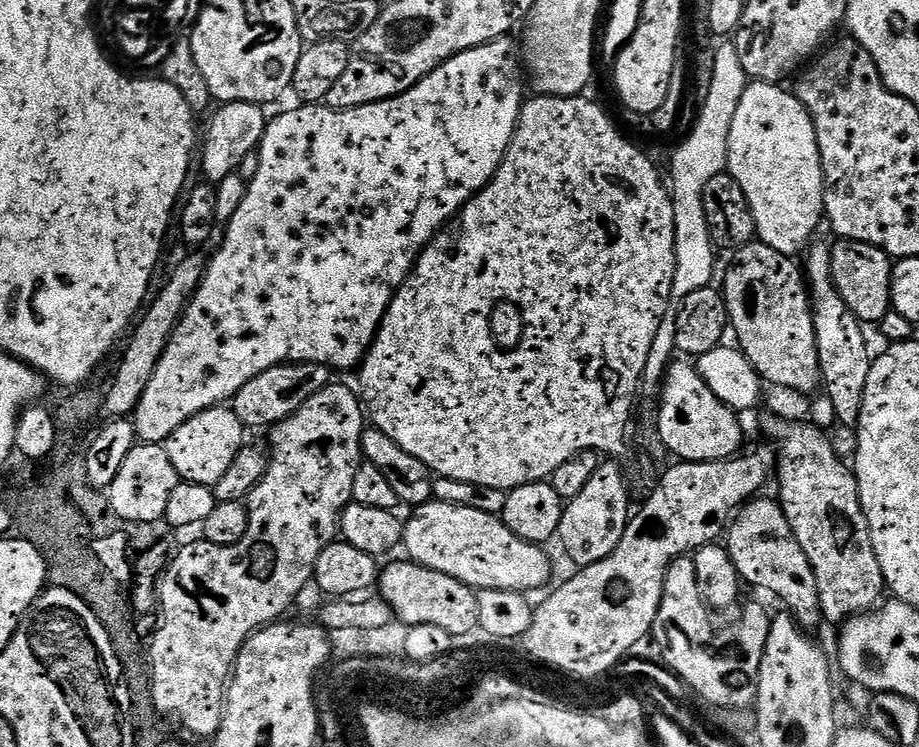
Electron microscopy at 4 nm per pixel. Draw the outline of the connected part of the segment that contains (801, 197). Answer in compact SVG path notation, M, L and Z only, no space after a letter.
M759 82L749 83L747 90L742 94L738 102L738 110L734 110L734 122L730 122L730 134L728 135L728 166L726 169L728 175L742 186L742 194L746 194L746 202L752 211L754 226L756 227L756 236L759 243L770 246L778 250L783 256L795 257L796 252L800 252L808 244L808 239L816 232L816 227L822 224L825 219L824 214L824 175L822 174L822 162L820 161L820 151L818 150L818 138L816 137L816 121L810 118L806 106L791 91L788 92L780 84L762 84Z

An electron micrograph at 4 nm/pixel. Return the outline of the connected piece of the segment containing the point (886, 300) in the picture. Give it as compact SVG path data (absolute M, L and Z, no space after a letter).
M837 239L835 243L830 271L838 294L842 294L842 302L846 302L846 306L861 325L879 325L880 319L892 306L890 282L893 261L878 246L870 246L866 242Z

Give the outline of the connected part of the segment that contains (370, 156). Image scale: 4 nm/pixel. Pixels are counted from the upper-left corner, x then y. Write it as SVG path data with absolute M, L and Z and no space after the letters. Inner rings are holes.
M508 38L503 40L492 40L488 44L466 50L462 54L450 58L442 66L438 66L431 74L426 78L422 78L414 85L414 87L410 90L406 90L401 96L395 96L389 100L379 100L373 104L358 106L357 108L329 108L323 103L304 104L303 106L296 106L300 108L292 108L289 112L284 112L281 116L274 117L273 120L271 117L271 119L267 121L264 136L260 139L258 155L255 157L255 160L257 159L256 173L253 174L252 180L250 176L250 179L247 181L248 192L242 198L242 206L238 206L238 210L234 210L234 218L230 218L230 222L223 229L224 241L221 242L220 249L213 254L212 260L210 256L210 259L207 261L204 277L200 284L196 286L196 291L192 293L190 299L185 303L184 310L180 313L179 320L176 321L176 328L172 331L172 337L168 340L168 345L158 362L158 366L154 370L154 374L150 378L150 382L146 382L146 390L138 402L136 411L133 412L130 417L132 427L136 429L136 439L139 443L163 445L164 441L170 438L170 434L174 434L174 430L178 430L178 426L182 426L182 422L194 418L194 414L198 414L207 408L219 408L227 405L229 401L231 401L232 396L238 394L238 390L242 390L242 386L246 386L246 382L250 382L250 378L262 374L262 370L270 370L279 364L301 364L302 362L325 364L326 367L333 370L339 370L339 368L355 369L357 365L359 365L360 361L363 360L364 355L368 352L368 348L372 344L373 338L376 337L377 330L380 329L380 323L386 314L386 310L390 306L390 302L394 298L394 294L404 285L405 278L412 272L412 267L415 266L416 259L419 258L421 250L432 241L432 239L440 232L441 228L455 220L456 215L460 213L460 211L464 209L464 207L467 206L494 178L494 174L498 170L498 166L502 162L502 158L510 146L512 135L516 132L516 123L520 117L520 107L523 106L526 99L526 93L524 93L524 84L526 88L526 80L522 75L522 60L518 55L517 45L515 48L510 41L511 39Z

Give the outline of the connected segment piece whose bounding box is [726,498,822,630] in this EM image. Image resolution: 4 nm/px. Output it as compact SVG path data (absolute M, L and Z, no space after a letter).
M753 498L747 501L727 529L726 547L732 565L737 570L760 568L761 586L766 591L773 592L788 607L785 609L795 616L801 628L805 630L816 628L822 624L822 617L818 582L814 578L814 570L802 546L798 546L798 538L794 538L794 530L790 530L790 522L786 522L786 514L780 509L779 503L775 499L760 499Z

